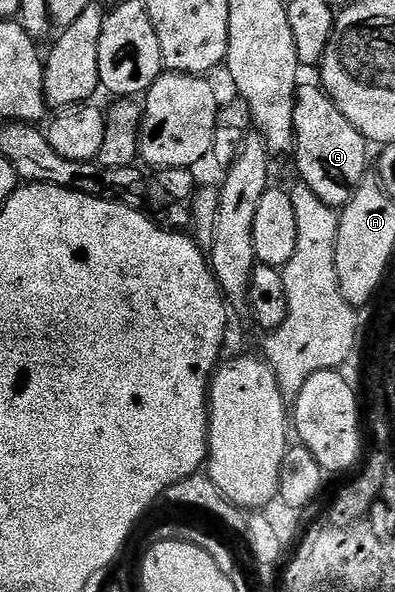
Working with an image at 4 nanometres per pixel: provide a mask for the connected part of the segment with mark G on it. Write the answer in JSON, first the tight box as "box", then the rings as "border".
{"box":[293,83,366,211],"border":[[[305,83],[298,88],[293,135],[300,184],[315,191],[315,195],[334,211],[340,210],[366,180],[365,137],[358,129],[351,127],[347,115],[343,115],[343,111],[335,107],[333,100],[317,83]]]}

